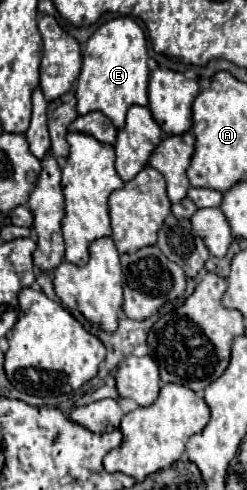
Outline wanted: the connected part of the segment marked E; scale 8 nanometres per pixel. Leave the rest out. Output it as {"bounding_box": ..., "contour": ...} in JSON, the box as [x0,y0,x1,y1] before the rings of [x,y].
{"bounding_box":[76,16,148,130],"contour":[[[128,16],[108,20],[102,24],[90,40],[84,44],[82,72],[76,82],[78,114],[88,114],[98,110],[106,114],[116,130],[126,124],[126,112],[130,106],[148,106],[148,52],[146,36],[142,28]]]}

